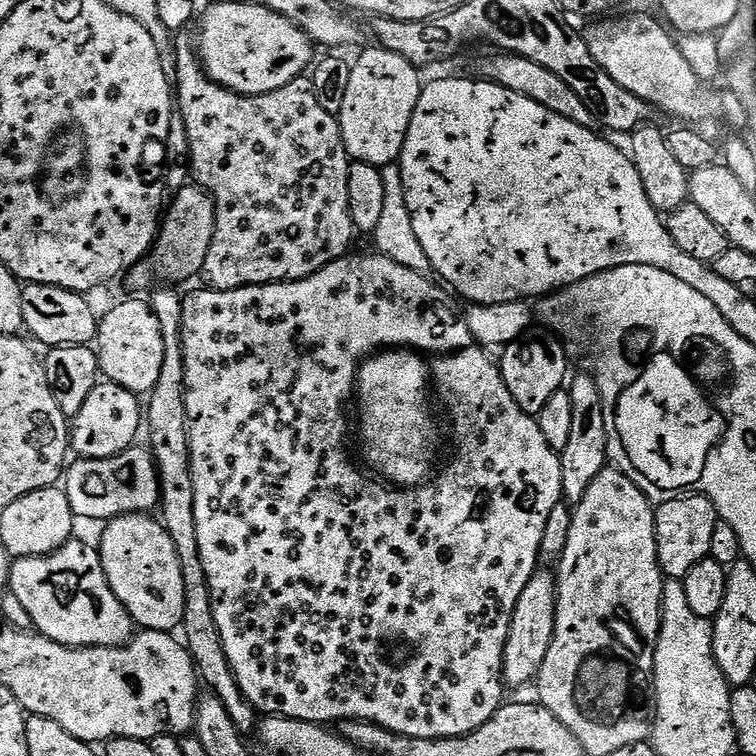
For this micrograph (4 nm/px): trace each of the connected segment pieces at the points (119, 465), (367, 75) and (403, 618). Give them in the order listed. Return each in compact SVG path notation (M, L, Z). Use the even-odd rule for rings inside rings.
M133 446L117 456L101 460L73 459L62 477L62 487L66 498L70 498L73 516L81 521L107 522L116 516L128 516L131 512L148 514L160 503L160 477L156 461L144 446Z
M379 46L371 47L357 60L351 61L350 82L346 86L346 98L338 119L342 142L349 157L382 170L387 164L395 164L400 159L406 130L410 130L410 118L414 118L414 106L418 106L422 72L406 62L402 54L394 54Z
M349 254L349 255L346 255L346 256L343 256L343 257L342 257L342 259L341 259L341 260L335 260L335 261L334 261L334 262L330 262L330 266L326 266L326 267L325 267L325 268L323 268L323 269L322 269L322 270L318 270L318 271L317 271L317 272L316 272L316 273L315 273L315 274L314 274L314 275L312 275L312 276L308 276L308 277L307 277L307 278L305 278L305 279L304 279L304 280L285 280L285 281L284 281L284 283L282 283L282 284L251 284L251 286L250 286L250 287L248 287L248 288L239 288L239 289L238 289L238 290L226 290L226 291L225 291L225 292L217 292L217 291L215 291L215 290L203 290L203 291L204 291L204 292L192 292L192 293L190 293L190 294L189 294L189 296L187 296L187 295L185 295L185 296L184 296L184 297L183 297L183 302L184 302L184 305L183 305L183 306L182 306L182 340L181 340L181 342L180 342L180 346L181 346L181 348L182 348L182 354L183 354L183 355L184 355L184 401L185 401L185 402L186 402L186 414L187 414L187 415L188 415L188 437L189 437L189 438L190 438L190 454L191 454L191 455L192 455L192 481L193 481L193 482L194 482L194 522L195 522L195 523L196 523L196 525L197 525L197 526L198 526L198 554L199 554L199 555L200 555L200 557L201 557L201 558L202 558L202 570L206 570L206 582L207 582L207 583L208 583L208 585L209 585L209 586L210 586L210 598L211 598L211 599L212 599L212 609L213 609L213 610L214 610L214 622L218 622L218 634L222 634L222 646L223 646L223 647L224 647L224 649L225 649L225 650L226 650L226 658L227 658L227 659L228 659L228 661L229 661L229 662L230 662L230 666L231 666L231 667L232 667L232 673L233 673L233 674L234 674L234 678L235 678L235 679L236 679L236 681L237 681L237 682L238 682L238 686L239 686L239 687L240 687L240 689L241 689L241 690L242 690L242 694L243 694L243 695L244 695L244 696L245 696L245 698L246 698L246 699L248 699L248 701L250 701L250 702L251 702L251 703L252 703L252 704L253 704L253 705L254 705L254 707L255 707L255 708L256 708L256 711L257 711L257 713L260 713L260 714L263 714L263 715L264 715L264 716L265 716L265 717L269 717L269 716L285 716L285 718L286 718L286 719L288 719L288 720L304 720L304 721L306 721L306 723L308 723L308 724L319 724L319 725L321 725L321 726L332 726L332 723L334 723L334 724L333 724L333 725L335 725L335 724L336 724L336 723L337 723L337 722L343 722L343 721L345 721L345 720L365 720L365 721L366 721L366 722L370 722L370 723L371 723L371 724L377 724L377 725L378 725L378 726L382 726L382 727L383 727L383 728L385 728L385 729L386 729L386 730L390 730L390 731L391 731L391 732L397 732L397 733L398 733L398 734L402 734L402 735L403 735L403 736L409 736L409 737L410 737L410 738L454 738L454 737L455 737L455 736L465 736L465 735L466 735L466 734L470 734L470 733L471 733L471 732L473 732L473 731L474 731L474 730L478 730L478 726L482 726L482 725L483 725L483 724L485 724L485 722L486 722L486 721L487 721L487 720L488 720L488 719L489 719L489 718L491 718L491 716L492 716L492 715L493 715L493 714L495 714L495 713L496 713L496 711L497 711L497 710L498 710L498 709L500 709L500 707L502 707L502 705L503 705L503 704L504 704L504 703L505 703L505 700L506 700L506 697L504 697L504 692L505 692L505 693L506 693L506 685L505 685L505 682L504 682L504 647L505 647L505 646L506 646L506 638L507 638L507 637L508 637L508 635L509 635L509 634L510 634L510 622L511 622L511 621L512 621L512 615L513 615L513 614L514 614L514 606L518 606L518 598L519 598L519 597L520 597L520 595L521 595L521 594L522 594L522 590L523 590L523 589L524 589L524 587L525 587L525 586L526 586L526 582L530 582L530 578L531 578L531 577L532 577L532 576L533 576L533 575L534 575L534 574L535 574L535 573L536 573L536 572L537 572L537 570L538 570L538 565L539 565L539 564L540 564L540 563L541 563L541 560L542 560L542 559L541 559L541 556L540 556L540 547L541 547L541 546L542 546L542 536L543 536L543 530L544 530L544 529L546 529L546 520L547 520L547 518L548 518L548 517L549 517L549 515L550 515L550 510L553 510L553 509L554 509L554 506L555 506L555 504L556 504L556 503L558 503L558 502L560 502L560 501L561 501L561 500L562 500L562 497L563 497L563 495L564 495L564 491L563 491L563 490L562 490L562 466L561 466L561 465L560 465L560 457L559 457L559 455L558 455L558 453L557 453L557 452L556 452L556 451L555 451L555 450L554 450L554 449L552 449L552 448L551 448L551 447L550 447L550 445L548 445L548 444L547 444L547 442L546 442L546 437L545 437L545 436L544 436L544 435L542 435L542 430L541 430L541 429L540 429L540 421L539 421L539 419L537 419L537 417L536 417L536 416L535 416L535 415L533 415L533 413L530 413L530 412L523 412L523 411L522 411L522 409L521 409L521 408L520 408L520 407L519 407L519 406L518 406L518 402L514 402L514 398L513 398L513 397L512 397L512 395L511 395L511 394L510 394L510 390L506 390L506 382L505 382L505 381L504 381L504 379L503 379L503 378L502 378L502 374L501 374L501 373L500 373L500 366L499 366L499 363L497 363L497 361L496 361L496 360L495 360L495 359L493 359L493 357L492 357L492 356L491 356L491 355L489 355L489 353L487 353L487 352L485 352L485 351L484 351L484 349L483 349L483 348L481 348L481 347L479 347L479 346L474 346L474 341L473 341L473 339L472 339L472 335L471 335L471 334L470 334L470 328L469 328L469 326L468 326L468 324L467 324L467 323L466 323L466 320L465 320L465 317L464 317L464 316L463 316L463 315L462 315L462 312L459 312L459 310L458 310L458 309L456 309L456 304L455 304L455 302L456 302L456 303L457 303L457 301L456 301L456 300L455 300L455 299L453 299L453 297L452 297L452 296L451 296L451 295L449 295L449 293L448 293L448 292L447 292L447 291L445 291L445 289L444 289L444 288L443 288L443 287L441 287L441 285L440 285L440 284L439 284L439 283L437 283L437 281L436 281L436 280L435 280L435 279L432 279L432 278L429 278L429 277L428 277L428 276L427 276L427 275L425 275L425 273L422 273L422 272L415 272L415 271L414 271L414 270L406 270L406 266L398 266L398 262L390 262L390 258L386 258L386 257L385 257L385 256L381 256L381 255L379 255L379 254L371 254L371 255L372 255L372 256L355 256L355 254ZM381 350L411 350L411 351L413 351L413 352L415 352L415 353L417 353L417 354L429 354L429 353L428 353L428 352L448 352L448 353L446 353L446 354L445 354L445 356L440 356L440 357L438 357L438 358L437 358L437 360L436 360L436 361L434 361L434 362L433 362L433 361L431 361L431 364L430 364L430 376L431 376L431 379L432 379L432 380L433 380L433 381L435 381L435 383L436 383L436 380L437 380L437 382L438 382L438 383L440 383L440 384L449 384L449 386L450 386L450 387L452 387L452 388L456 388L456 457L454 457L454 458L453 458L453 460L452 460L452 461L450 461L450 462L449 462L449 464L448 464L448 465L446 465L446 466L445 466L445 468L444 468L444 469L442 469L442 470L441 470L441 472L440 472L440 469L439 469L439 471L437 471L437 472L436 472L436 473L435 473L435 475L433 475L433 476L432 476L432 477L431 477L431 479L429 479L429 480L428 480L428 481L427 481L427 482L425 482L425 483L422 483L422 484L417 484L417 485L416 485L416 487L415 487L415 488L402 488L402 487L399 487L399 486L385 486L385 485L384 485L384 484L383 484L383 483L380 483L380 482L377 482L377 481L376 481L376 480L375 480L375 479L373 479L373 477L372 477L372 476L371 476L371 475L368 475L368 476L369 476L369 477L368 477L368 476L363 476L363 474L362 474L362 473L360 473L360 472L359 472L359 470L358 470L358 469L356 469L356 468L355 468L355 466L354 466L354 465L352 465L352 464L351 464L351 462L350 462L350 461L348 461L348 452L347 452L347 450L346 450L346 449L344 449L344 443L346 443L346 442L347 442L347 440L348 440L348 416L347 416L347 414L346 414L346 413L344 413L344 407L346 407L346 406L347 406L347 404L350 404L350 401L351 401L351 400L352 400L352 399L353 399L353 396L354 396L354 374L355 374L355 373L357 373L357 372L359 372L359 370L360 370L360 365L361 365L361 364L363 364L363 363L364 363L364 361L365 361L365 360L367 360L367 359L368 359L368 357L370 357L370 356L374 356L374 355L376 355L376 353L377 353L377 352L379 352L379 351L381 351Z

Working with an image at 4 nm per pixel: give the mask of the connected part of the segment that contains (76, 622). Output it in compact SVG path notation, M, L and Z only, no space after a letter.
M79 538L67 540L57 552L49 556L22 556L13 559L8 588L22 602L26 614L30 614L32 628L39 635L50 638L67 648L115 648L128 643L134 635L130 614L118 602L106 574L102 570L100 553L95 547L83 544Z

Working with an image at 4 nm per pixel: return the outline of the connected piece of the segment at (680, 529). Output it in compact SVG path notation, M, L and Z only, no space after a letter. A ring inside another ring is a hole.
M689 494L655 505L656 545L660 571L668 580L684 580L698 562L709 559L710 538L718 523L716 507L704 496Z

